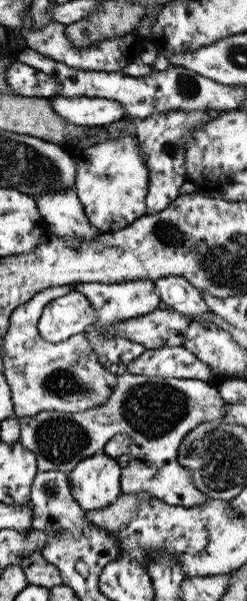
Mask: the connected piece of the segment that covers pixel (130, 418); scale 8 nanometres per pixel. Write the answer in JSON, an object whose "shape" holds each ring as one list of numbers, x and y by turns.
{"shape":[[122,369,115,371,115,375,117,376,117,388,101,406,88,408,77,413,45,410,33,416,17,417,21,443,36,456,38,470,41,472,57,470,70,473,77,463,102,451,105,444,118,434,131,434,133,438,129,445,128,456,133,464,127,466,120,476,121,492,123,494,148,492,171,506,183,508,201,506,208,499,208,496,195,486,192,470,177,462,178,448,183,437,198,424,225,420,226,402,218,393,218,388,191,378,169,380,162,378,162,376,134,375]]}

